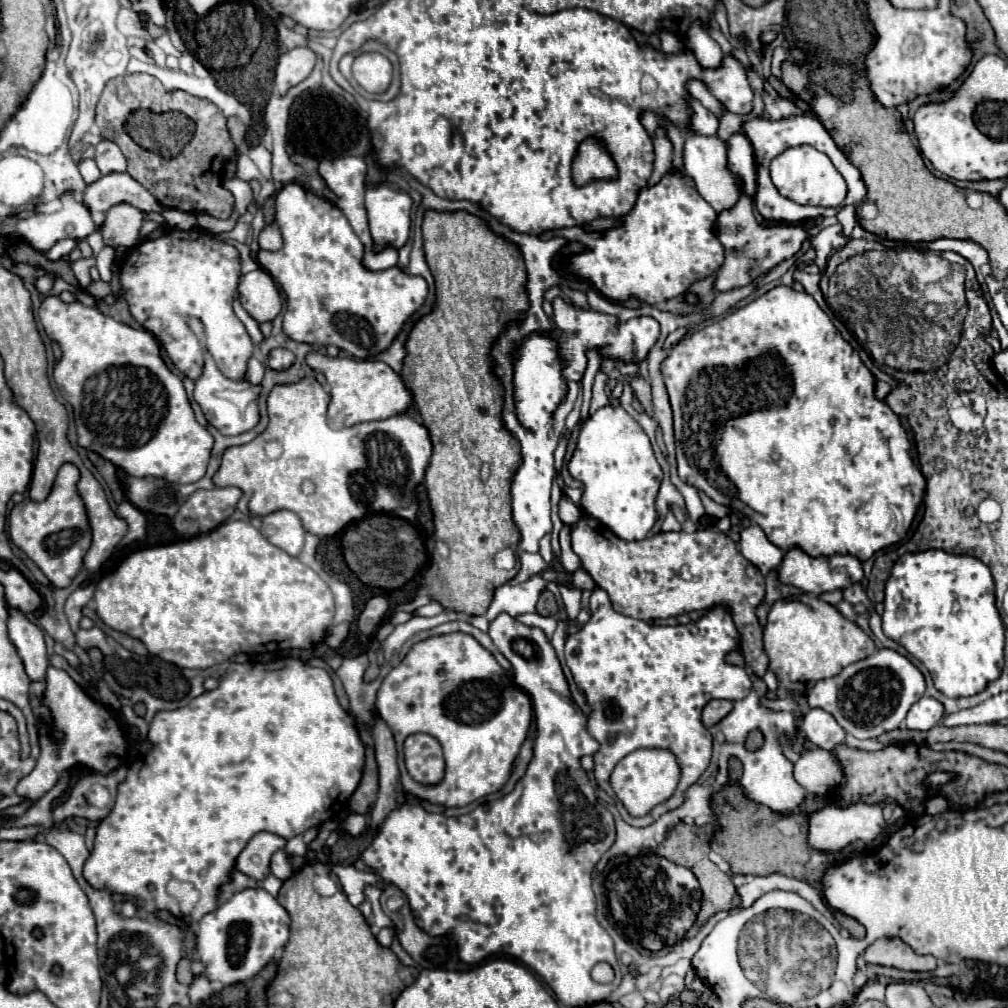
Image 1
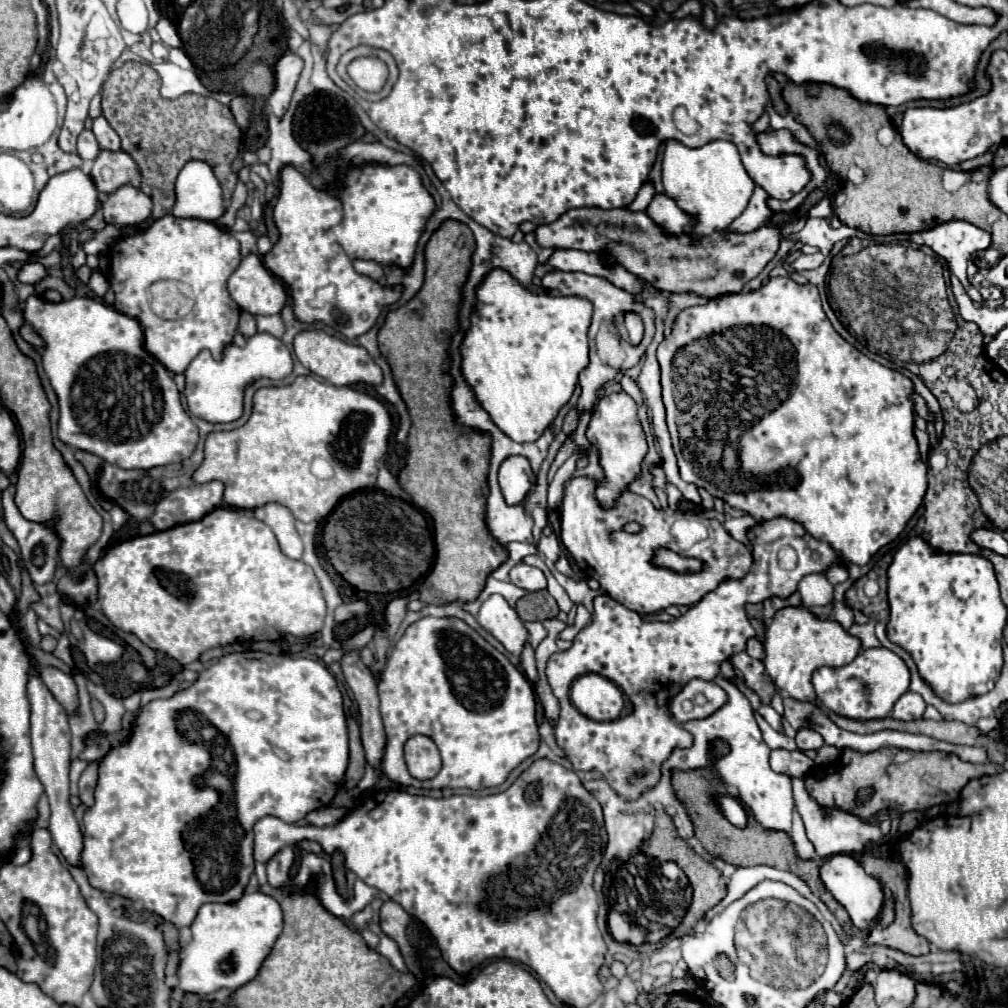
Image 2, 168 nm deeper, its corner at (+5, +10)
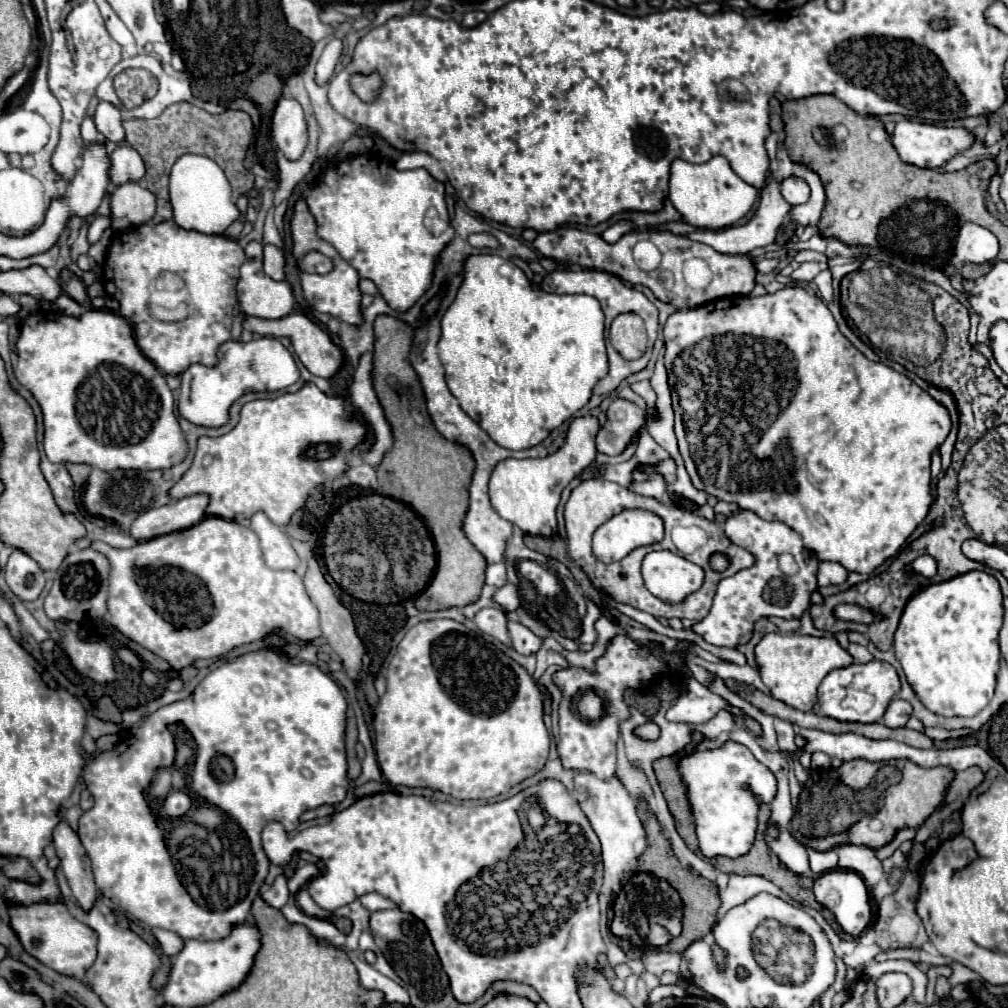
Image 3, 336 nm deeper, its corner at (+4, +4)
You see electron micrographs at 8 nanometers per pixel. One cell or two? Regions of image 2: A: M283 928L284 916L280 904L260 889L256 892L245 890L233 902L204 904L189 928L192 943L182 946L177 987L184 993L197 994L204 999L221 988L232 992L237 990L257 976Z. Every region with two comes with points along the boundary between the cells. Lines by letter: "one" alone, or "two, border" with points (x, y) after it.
A: one

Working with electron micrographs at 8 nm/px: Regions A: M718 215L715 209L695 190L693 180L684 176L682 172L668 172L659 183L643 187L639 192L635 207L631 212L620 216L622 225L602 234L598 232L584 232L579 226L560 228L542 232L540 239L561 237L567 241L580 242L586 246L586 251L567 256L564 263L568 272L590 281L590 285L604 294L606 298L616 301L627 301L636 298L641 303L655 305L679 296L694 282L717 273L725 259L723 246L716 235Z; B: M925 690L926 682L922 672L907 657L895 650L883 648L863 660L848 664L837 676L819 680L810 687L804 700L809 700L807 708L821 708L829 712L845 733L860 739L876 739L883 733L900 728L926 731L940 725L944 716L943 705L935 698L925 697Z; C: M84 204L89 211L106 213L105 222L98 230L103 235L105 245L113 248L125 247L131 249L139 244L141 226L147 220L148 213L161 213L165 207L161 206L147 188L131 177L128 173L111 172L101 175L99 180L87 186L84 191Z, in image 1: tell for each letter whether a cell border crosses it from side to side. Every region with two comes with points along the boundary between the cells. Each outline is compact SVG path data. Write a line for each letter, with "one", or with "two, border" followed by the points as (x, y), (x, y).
A: one
B: two, border (924, 695), (907, 710), (902, 723), (903, 727)
C: two, border (105, 212), (115, 203), (126, 201), (147, 213)

